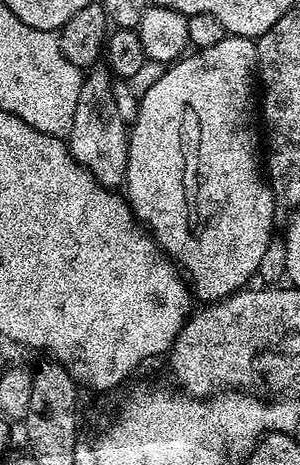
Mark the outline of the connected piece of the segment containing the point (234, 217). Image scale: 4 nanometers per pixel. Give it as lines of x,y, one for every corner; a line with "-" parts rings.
228,35
221,43
208,49
201,49
184,56
170,67
164,68
161,79
153,83
149,91
139,97
139,115
135,124
130,126
127,143
127,180
125,196
132,213
149,230
160,249
175,262
181,270
192,294
203,303
222,301
232,293
239,292
248,284
247,281
259,269
259,264
267,257
267,248
271,245
271,232
275,229
275,209
277,202
271,183
265,176
265,165
261,160
261,133
255,130
255,121
251,118
251,84
256,84
259,51
256,42
249,37

